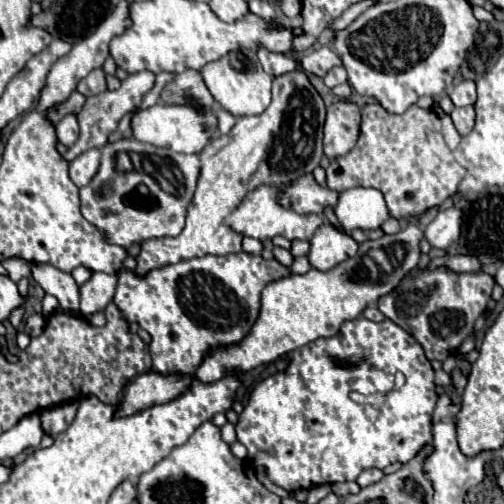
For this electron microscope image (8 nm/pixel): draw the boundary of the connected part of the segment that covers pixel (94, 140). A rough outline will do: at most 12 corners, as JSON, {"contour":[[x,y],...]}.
{"contour":[[152,72],[90,96],[78,114],[80,138],[66,160],[102,148],[120,118],[154,86]]}

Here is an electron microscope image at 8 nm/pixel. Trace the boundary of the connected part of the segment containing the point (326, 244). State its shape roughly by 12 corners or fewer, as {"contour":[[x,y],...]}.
{"contour":[[324,222],[308,260],[330,270],[358,252],[356,240]]}

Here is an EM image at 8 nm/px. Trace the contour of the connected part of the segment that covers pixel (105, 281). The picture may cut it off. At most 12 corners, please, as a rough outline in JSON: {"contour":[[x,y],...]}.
{"contour":[[94,272],[80,286],[80,310],[88,318],[112,302],[118,278]]}

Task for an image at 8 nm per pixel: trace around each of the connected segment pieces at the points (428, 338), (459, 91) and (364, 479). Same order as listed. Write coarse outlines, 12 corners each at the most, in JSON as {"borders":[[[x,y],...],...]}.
{"borders":[[[414,270],[378,300],[428,360],[454,356],[494,278]],[[464,80],[448,96],[454,106],[470,106],[476,102],[476,84]],[[368,468],[358,476],[356,482],[364,488],[382,480],[384,472]]]}

